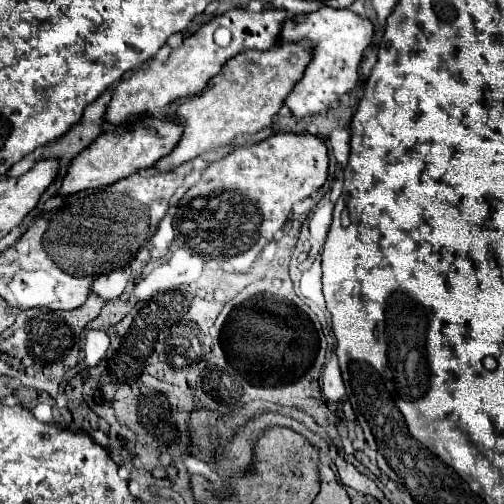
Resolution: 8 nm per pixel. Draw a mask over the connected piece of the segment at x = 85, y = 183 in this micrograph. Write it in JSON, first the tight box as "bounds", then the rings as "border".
{"bounds":[59,119,181,197],"border":[[[143,119],[125,127],[117,127],[113,131],[107,131],[99,135],[87,149],[83,149],[67,169],[67,175],[63,177],[59,197],[69,197],[73,193],[79,193],[83,189],[95,189],[103,185],[117,183],[123,177],[129,177],[131,173],[143,171],[153,167],[159,157],[165,153],[171,153],[175,143],[179,141],[181,127],[177,123],[165,121],[165,119]]]}

